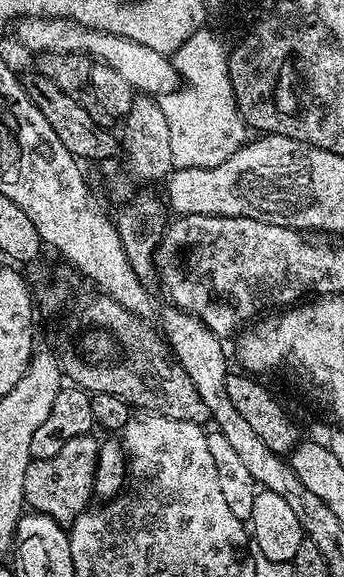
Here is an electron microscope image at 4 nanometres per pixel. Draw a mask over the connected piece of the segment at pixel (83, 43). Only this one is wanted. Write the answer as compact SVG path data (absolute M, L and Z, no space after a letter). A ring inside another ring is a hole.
M26 18L18 26L18 40L31 54L82 52L85 56L101 62L105 67L116 70L135 90L144 94L165 94L173 92L179 87L179 74L174 68L173 59L167 53L151 50L148 46L140 46L140 42L118 36L115 32L85 28L79 24L73 24L70 20L53 18Z

